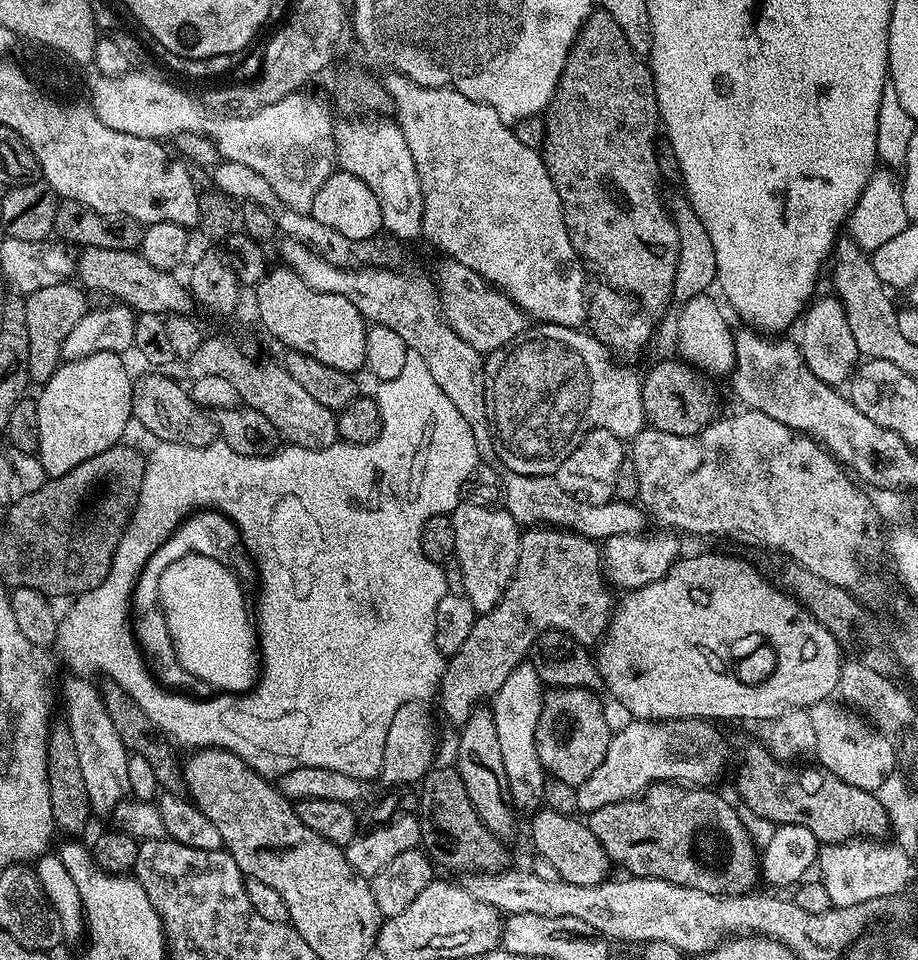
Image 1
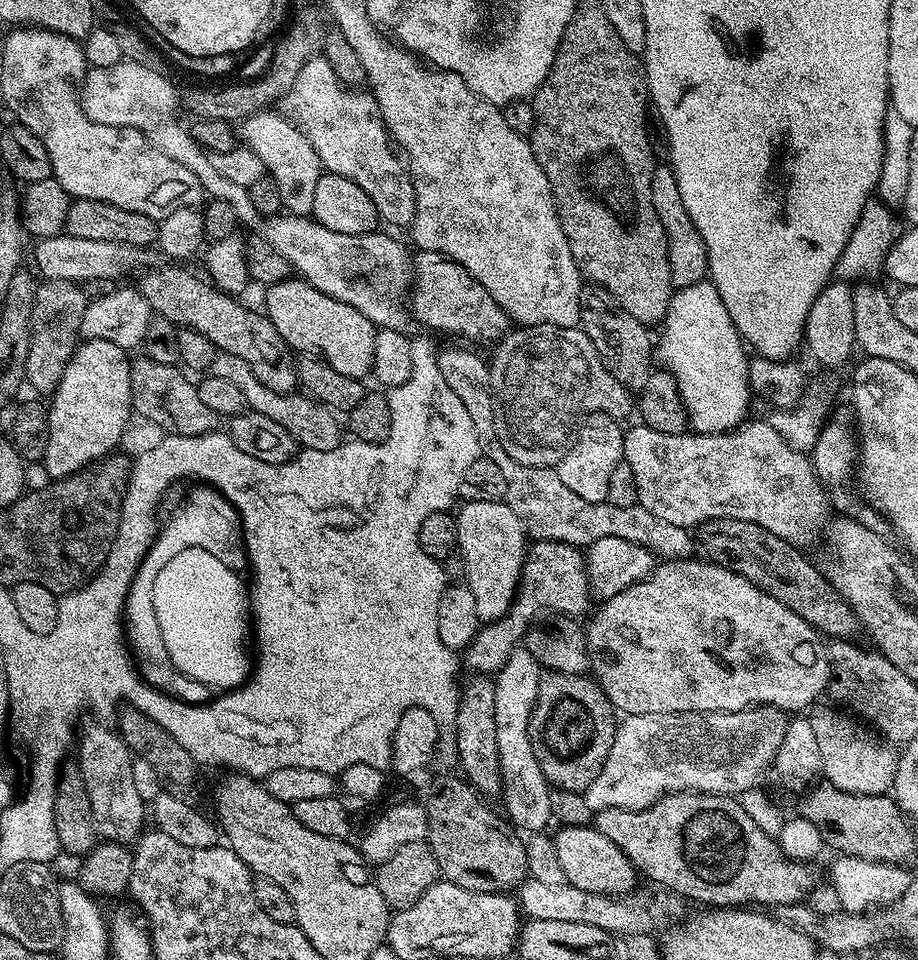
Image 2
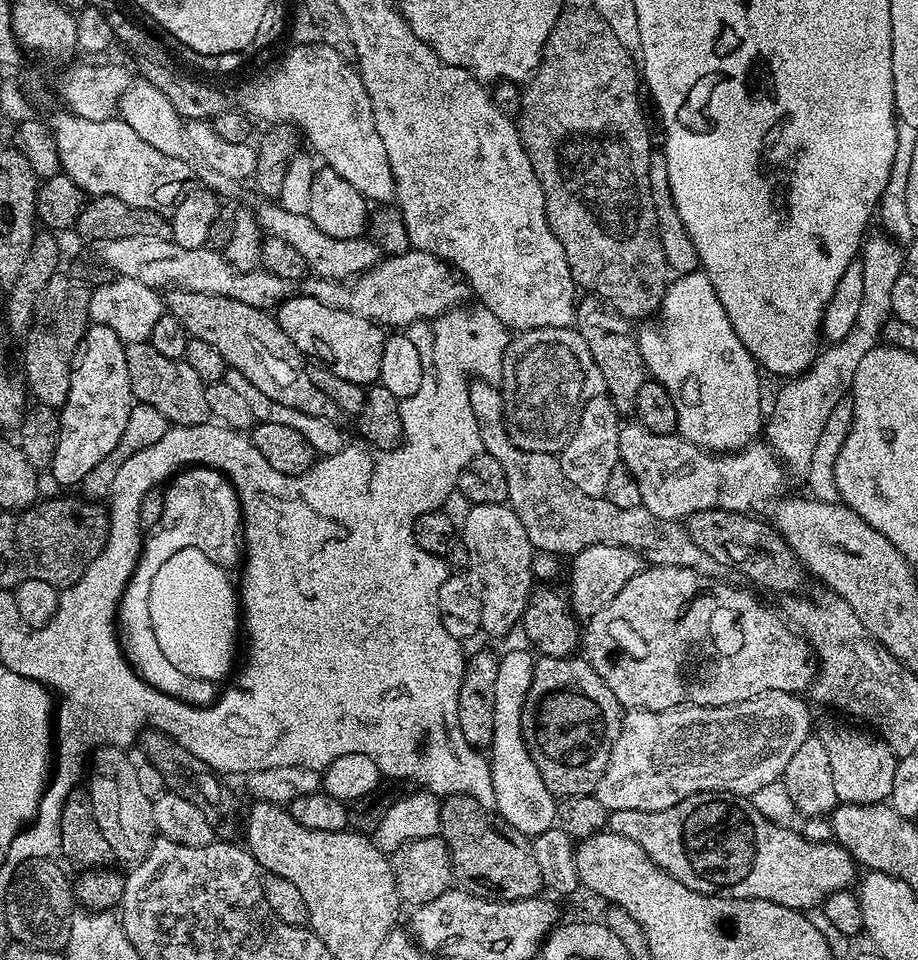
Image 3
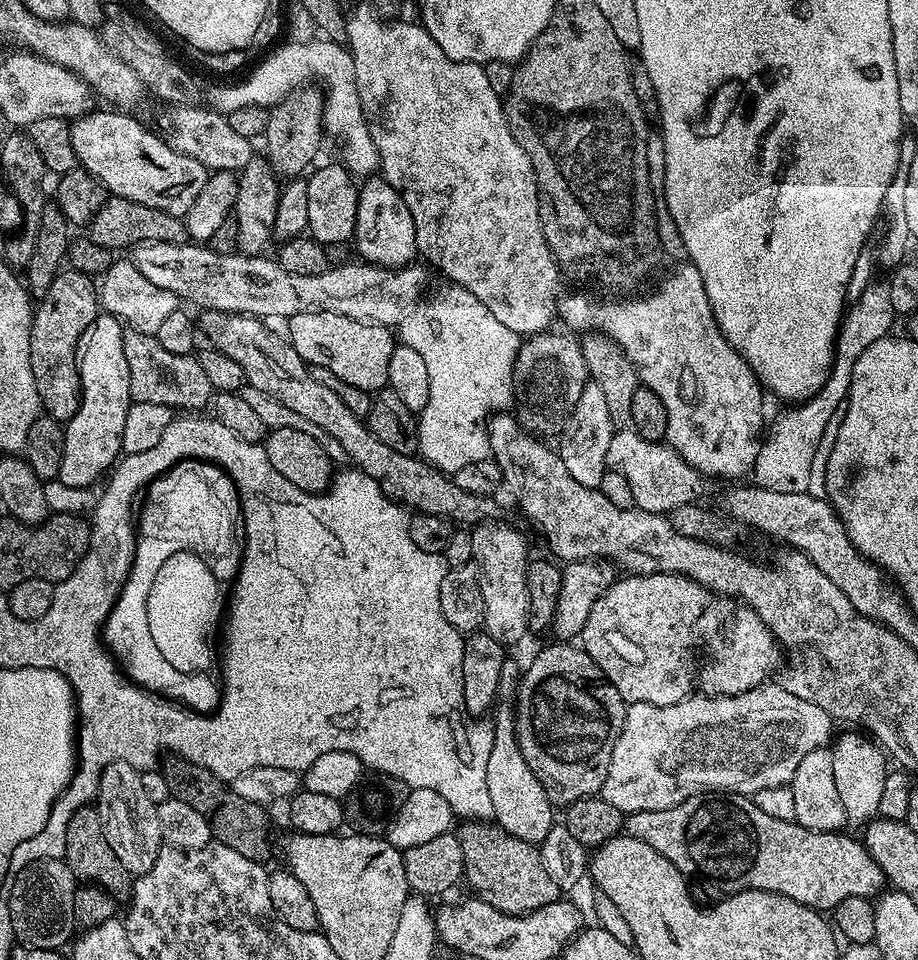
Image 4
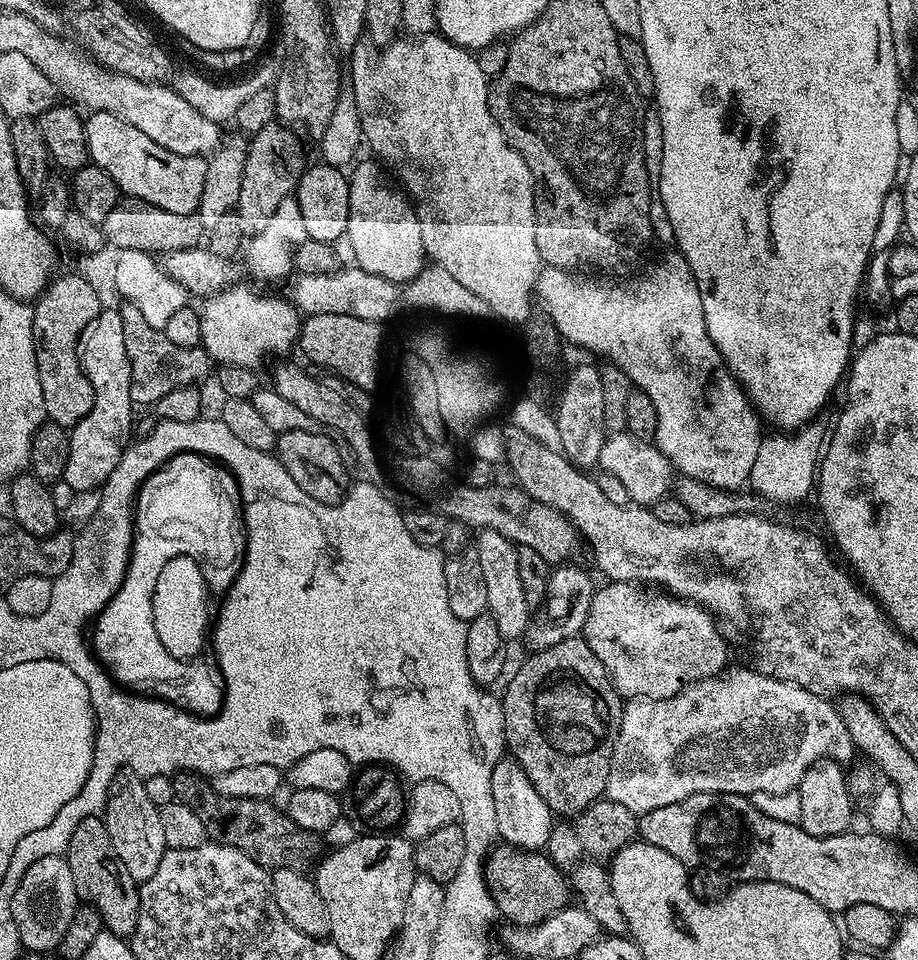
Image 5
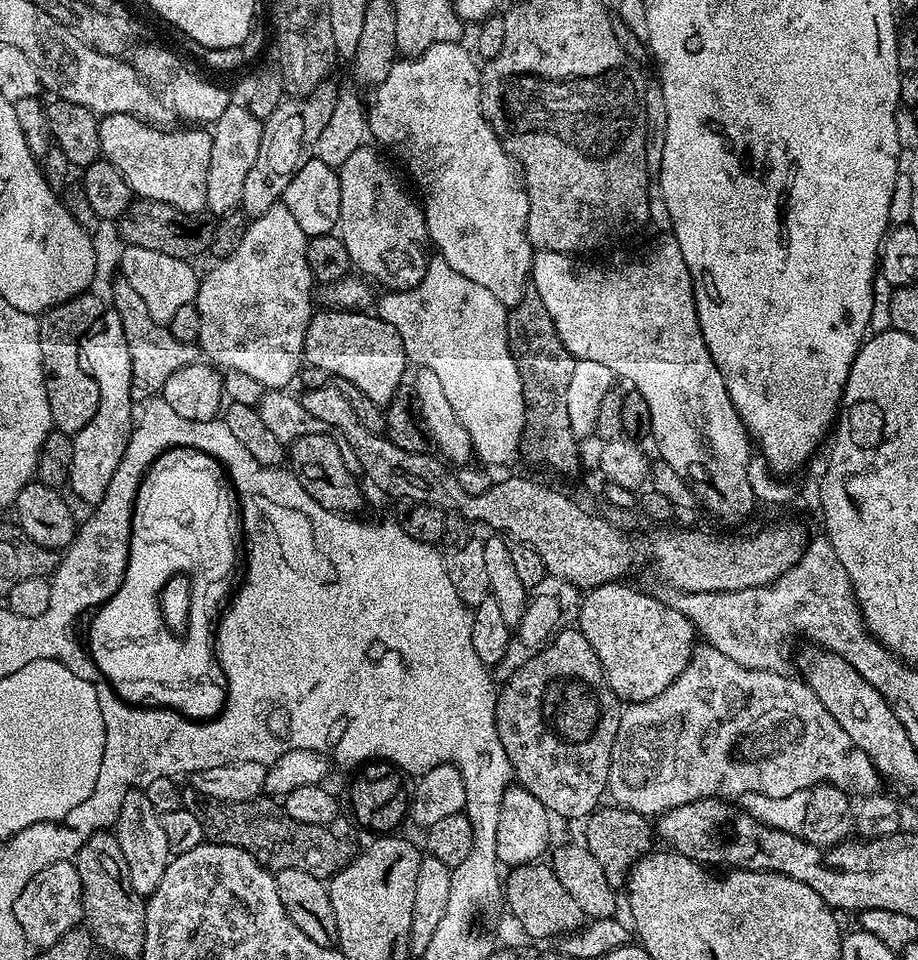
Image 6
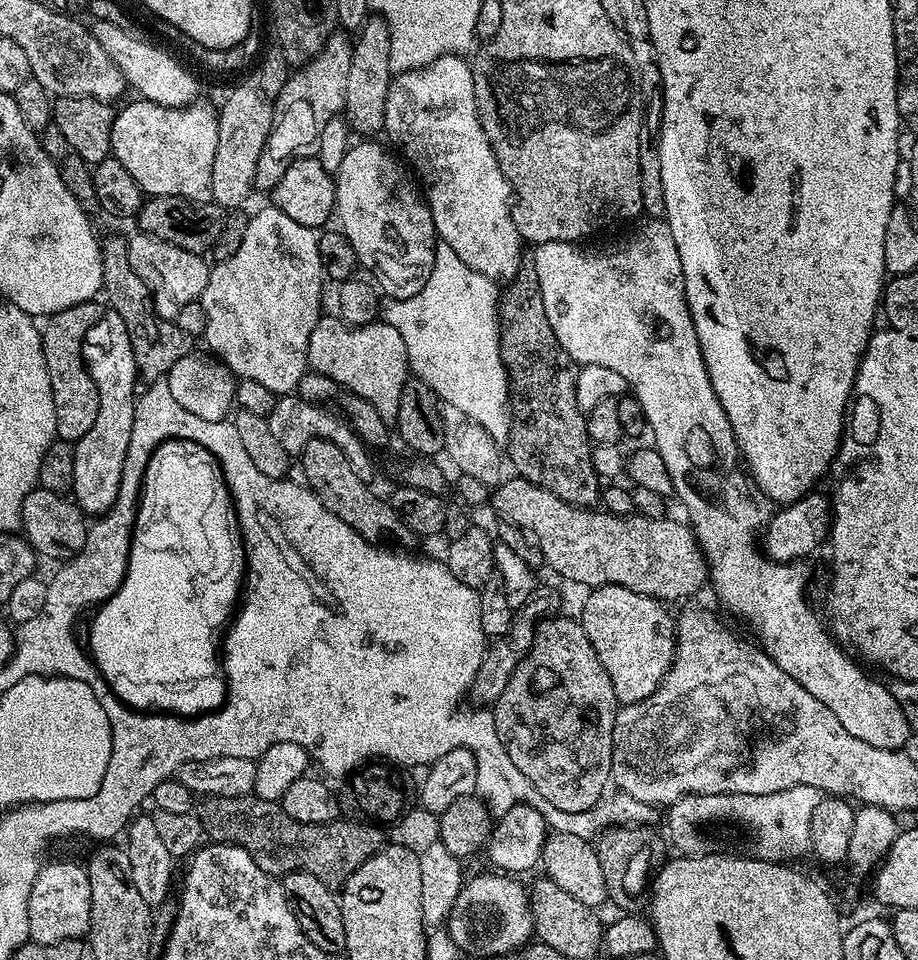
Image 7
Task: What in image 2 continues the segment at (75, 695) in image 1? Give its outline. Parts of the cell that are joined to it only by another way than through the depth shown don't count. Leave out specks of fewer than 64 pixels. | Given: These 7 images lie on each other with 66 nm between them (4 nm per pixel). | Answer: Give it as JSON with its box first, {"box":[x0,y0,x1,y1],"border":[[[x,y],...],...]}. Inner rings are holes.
{"box":[78,722,146,845],"border":[[[104,722],[96,723],[100,724],[85,723],[78,736],[78,767],[82,774],[82,782],[86,782],[86,790],[90,794],[92,817],[97,833],[105,841],[131,845],[140,839],[146,828],[146,802],[138,795],[134,786],[134,757],[126,742],[120,737],[119,731],[111,727],[108,729]]]}

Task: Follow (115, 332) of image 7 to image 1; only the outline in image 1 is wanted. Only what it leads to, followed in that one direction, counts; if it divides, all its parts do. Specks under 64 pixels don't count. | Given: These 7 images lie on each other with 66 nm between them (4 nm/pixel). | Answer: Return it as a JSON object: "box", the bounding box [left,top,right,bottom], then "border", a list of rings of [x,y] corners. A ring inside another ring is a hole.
{"box":[35,352,132,477],"border":[[[99,352],[86,358],[64,360],[54,370],[50,379],[43,381],[40,396],[35,397],[38,410],[38,446],[35,455],[44,467],[45,477],[61,476],[74,466],[86,462],[86,458],[94,458],[94,454],[102,454],[110,446],[121,443],[125,439],[124,431],[132,418],[132,381],[128,376],[128,368],[124,365],[125,357],[118,352]]]}

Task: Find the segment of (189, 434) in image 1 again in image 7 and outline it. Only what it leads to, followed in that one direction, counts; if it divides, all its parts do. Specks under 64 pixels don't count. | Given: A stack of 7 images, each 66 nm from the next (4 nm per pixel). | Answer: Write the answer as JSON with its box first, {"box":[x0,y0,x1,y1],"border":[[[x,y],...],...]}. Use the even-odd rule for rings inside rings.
{"box":[102,235,190,382],"border":[[[122,235],[112,236],[102,244],[102,274],[104,275],[103,295],[108,295],[106,304],[113,312],[117,312],[122,317],[122,322],[126,322],[126,334],[130,334],[130,346],[134,350],[134,362],[136,363],[137,373],[141,377],[145,376],[145,381],[156,382],[161,378],[167,377],[171,367],[183,356],[190,352],[189,341],[184,338],[175,340],[172,336],[164,336],[162,321],[156,314],[156,308],[152,304],[150,289],[146,281],[139,276],[130,266],[130,258],[128,257],[128,242]]]}

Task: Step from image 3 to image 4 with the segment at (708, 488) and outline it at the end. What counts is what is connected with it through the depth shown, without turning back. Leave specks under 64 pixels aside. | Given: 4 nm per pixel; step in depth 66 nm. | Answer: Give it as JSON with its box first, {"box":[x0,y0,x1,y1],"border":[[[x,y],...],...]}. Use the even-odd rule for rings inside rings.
{"box":[607,427,702,514],"border":[[[631,427],[614,432],[607,467],[622,474],[630,482],[635,507],[641,508],[643,512],[667,514],[678,506],[691,504],[697,499],[696,491],[702,483],[700,473],[688,465],[667,442],[647,441]]]}

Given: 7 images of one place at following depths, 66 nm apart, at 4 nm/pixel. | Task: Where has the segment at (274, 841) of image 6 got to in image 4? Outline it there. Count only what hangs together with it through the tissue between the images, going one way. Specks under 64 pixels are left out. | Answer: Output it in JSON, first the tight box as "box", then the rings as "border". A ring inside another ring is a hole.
{"box":[162,755,268,861],"border":[[[169,755],[163,761],[162,771],[166,786],[170,786],[171,799],[186,802],[192,809],[198,810],[198,814],[206,818],[215,843],[230,846],[230,850],[238,850],[238,854],[251,860],[267,861],[268,816],[264,813],[267,812],[265,805],[238,798],[238,794],[234,794],[225,781],[210,774],[206,766],[198,766],[198,762],[190,762],[181,756]]]}

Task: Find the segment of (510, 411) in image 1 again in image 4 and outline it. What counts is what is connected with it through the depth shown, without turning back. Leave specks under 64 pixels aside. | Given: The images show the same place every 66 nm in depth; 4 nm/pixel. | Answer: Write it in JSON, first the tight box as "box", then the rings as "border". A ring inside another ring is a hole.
{"box":[512,331,589,438],"border":[[[556,331],[527,337],[521,343],[512,371],[514,415],[525,432],[540,438],[548,438],[551,432],[559,433],[563,429],[589,379],[580,340],[575,335],[563,336]]]}

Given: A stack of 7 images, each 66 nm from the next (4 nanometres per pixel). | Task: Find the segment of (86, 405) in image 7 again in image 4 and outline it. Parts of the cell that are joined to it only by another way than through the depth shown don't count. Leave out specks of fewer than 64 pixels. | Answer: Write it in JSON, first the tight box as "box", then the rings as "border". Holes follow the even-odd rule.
{"box":[30,270,98,422],"border":[[[61,270],[39,300],[30,326],[30,370],[34,370],[41,409],[55,420],[66,422],[80,405],[80,362],[76,351],[78,338],[98,315],[98,288],[91,275]]]}

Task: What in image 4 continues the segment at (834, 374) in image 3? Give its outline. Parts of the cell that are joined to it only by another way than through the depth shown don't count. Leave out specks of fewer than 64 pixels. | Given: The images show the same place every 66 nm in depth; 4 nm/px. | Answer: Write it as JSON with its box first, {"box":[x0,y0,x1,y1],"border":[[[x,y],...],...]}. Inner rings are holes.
{"box":[755,278,898,494],"border":[[[884,278],[879,280],[871,283],[860,300],[851,303],[845,311],[840,333],[836,336],[836,353],[832,356],[832,366],[828,369],[824,385],[809,400],[801,400],[785,407],[788,409],[773,424],[771,421],[756,459],[755,487],[778,490],[778,494],[798,494],[813,487],[812,467],[816,464],[820,443],[823,442],[824,435],[826,440],[838,413],[845,407],[850,382],[854,378],[854,365],[869,346],[874,346],[874,342],[878,342],[893,331],[892,323],[898,320],[894,302],[890,302],[888,280]]]}

